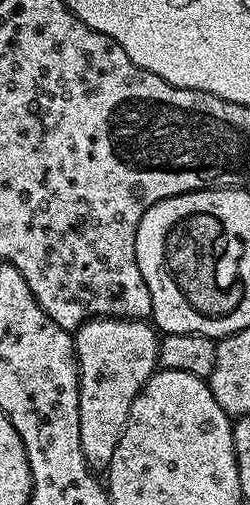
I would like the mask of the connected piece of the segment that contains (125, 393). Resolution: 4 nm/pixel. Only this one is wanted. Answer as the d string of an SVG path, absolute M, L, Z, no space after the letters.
M99 317L86 320L73 336L78 354L80 449L84 449L90 470L102 473L109 468L116 445L120 445L132 401L158 367L160 335L146 319Z

